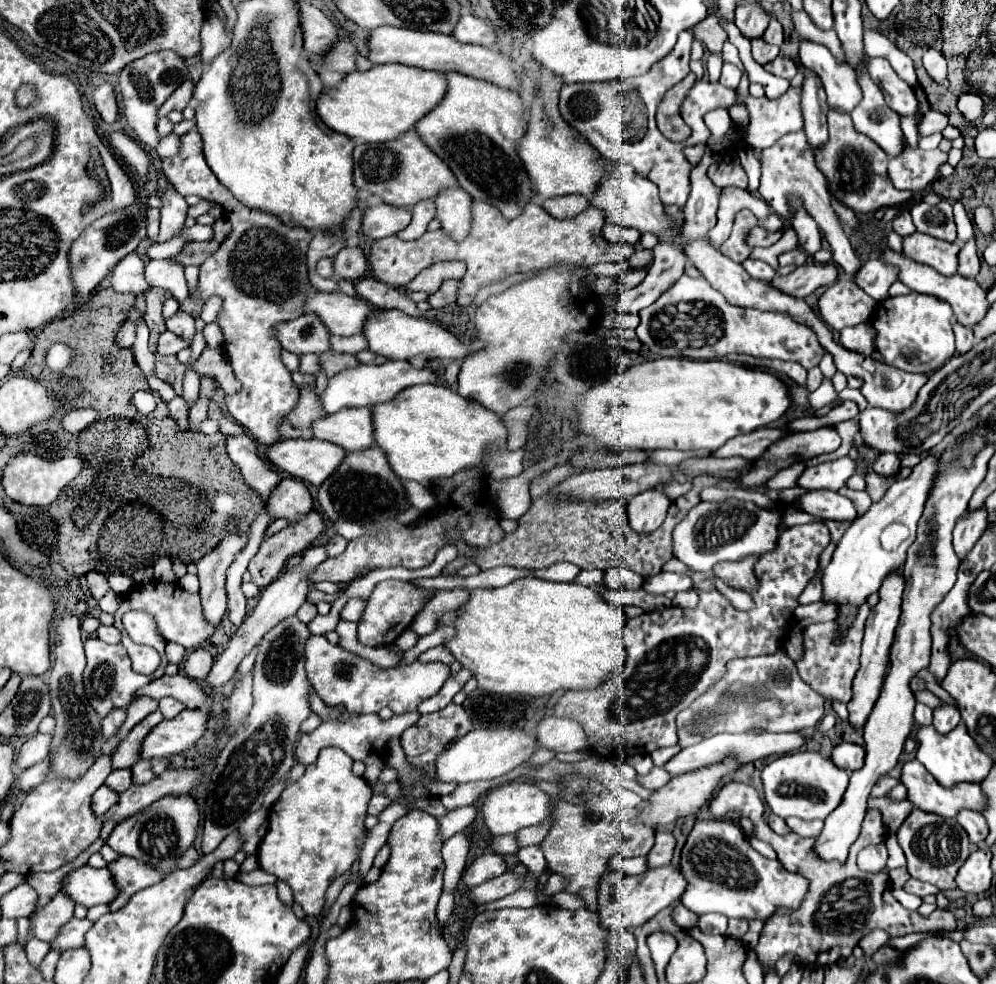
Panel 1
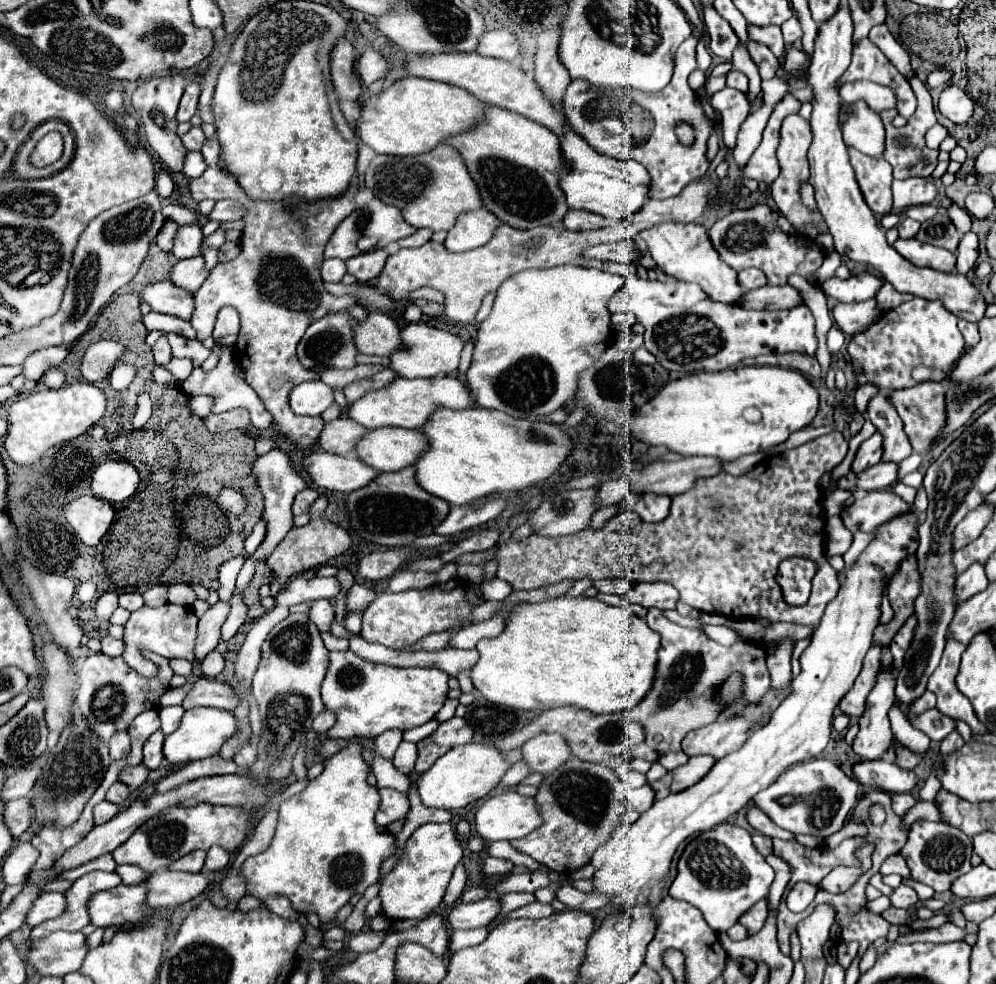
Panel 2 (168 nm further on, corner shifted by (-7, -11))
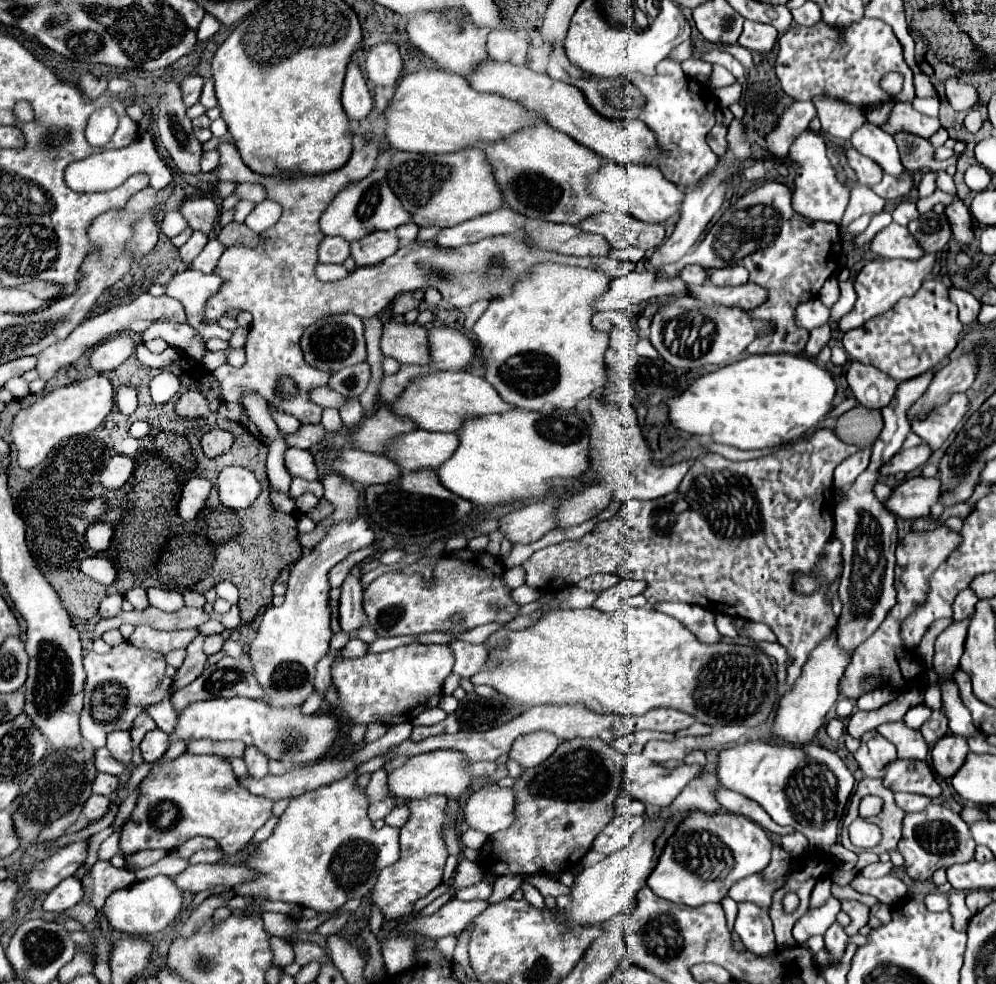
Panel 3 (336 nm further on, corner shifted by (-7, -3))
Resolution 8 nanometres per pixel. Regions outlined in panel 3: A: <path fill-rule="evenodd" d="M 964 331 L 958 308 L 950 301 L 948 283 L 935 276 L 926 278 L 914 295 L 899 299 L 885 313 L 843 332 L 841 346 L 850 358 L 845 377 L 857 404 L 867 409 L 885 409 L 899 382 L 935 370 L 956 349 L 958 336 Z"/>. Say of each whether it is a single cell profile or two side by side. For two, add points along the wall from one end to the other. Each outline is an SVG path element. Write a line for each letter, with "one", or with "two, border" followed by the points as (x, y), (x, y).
A: two, border (850, 360), (854, 359), (863, 364), (870, 364), (875, 368), (879, 368), (898, 382)

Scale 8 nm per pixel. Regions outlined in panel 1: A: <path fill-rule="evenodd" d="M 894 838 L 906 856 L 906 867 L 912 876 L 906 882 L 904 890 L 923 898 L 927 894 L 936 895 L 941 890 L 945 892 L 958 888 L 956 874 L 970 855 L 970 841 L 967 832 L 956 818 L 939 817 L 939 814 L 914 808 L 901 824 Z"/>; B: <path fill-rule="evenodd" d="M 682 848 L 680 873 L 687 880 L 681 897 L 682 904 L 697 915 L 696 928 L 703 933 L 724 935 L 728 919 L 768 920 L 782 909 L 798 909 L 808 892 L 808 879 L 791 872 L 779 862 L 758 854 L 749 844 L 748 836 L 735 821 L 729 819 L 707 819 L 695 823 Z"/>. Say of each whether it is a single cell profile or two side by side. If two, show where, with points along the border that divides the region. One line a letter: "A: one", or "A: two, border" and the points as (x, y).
A: two, border (912, 878), (915, 877), (920, 880), (929, 881), (939, 890)
B: two, border (697, 915), (706, 912), (720, 912), (727, 919)

